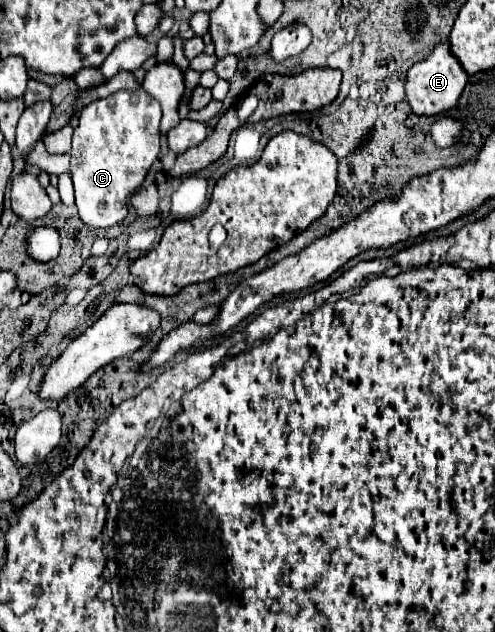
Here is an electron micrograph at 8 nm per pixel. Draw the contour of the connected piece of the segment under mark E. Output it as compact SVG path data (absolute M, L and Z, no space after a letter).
M440 43L438 47L432 49L432 53L428 57L424 57L422 61L414 63L408 69L406 97L416 115L438 115L442 111L456 107L466 81L468 81L468 75L462 69L462 65L458 63L458 59L450 53L450 45Z

